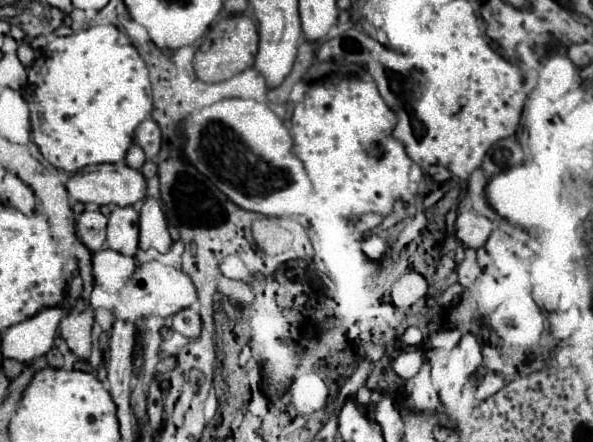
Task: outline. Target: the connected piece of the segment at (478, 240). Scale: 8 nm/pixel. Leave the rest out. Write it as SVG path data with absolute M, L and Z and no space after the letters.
M465 210L457 216L457 238L469 248L481 248L493 232L493 222L473 210Z

